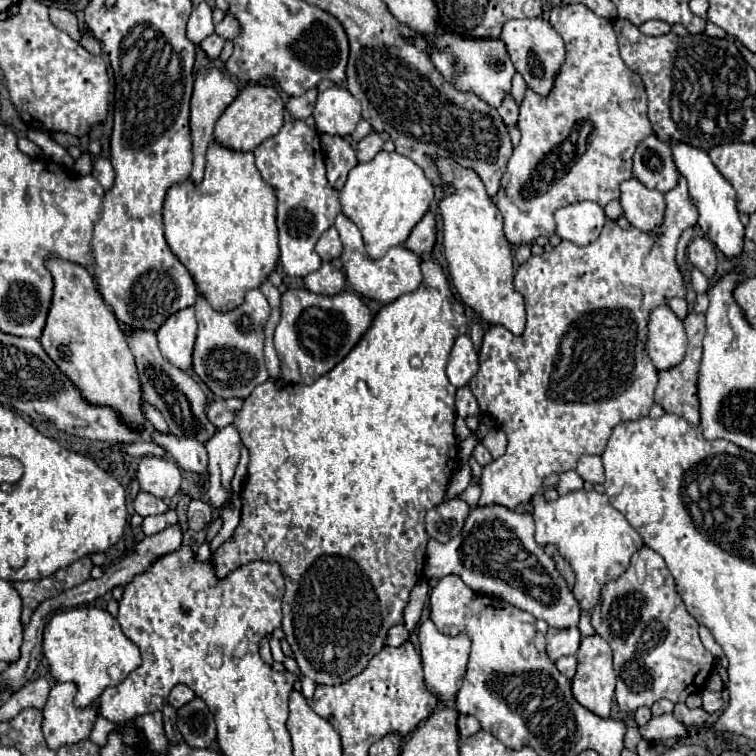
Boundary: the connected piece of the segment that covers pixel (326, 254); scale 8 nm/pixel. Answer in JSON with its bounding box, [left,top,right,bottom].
[316,228,342,262]

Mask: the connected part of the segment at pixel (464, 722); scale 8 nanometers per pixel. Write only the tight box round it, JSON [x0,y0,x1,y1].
[458,716,480,738]

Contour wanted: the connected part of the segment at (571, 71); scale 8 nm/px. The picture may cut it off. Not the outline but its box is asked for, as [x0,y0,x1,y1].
[494,4,654,246]

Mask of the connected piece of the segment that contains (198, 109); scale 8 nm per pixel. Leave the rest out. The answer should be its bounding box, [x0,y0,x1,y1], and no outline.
[190,68,238,184]

